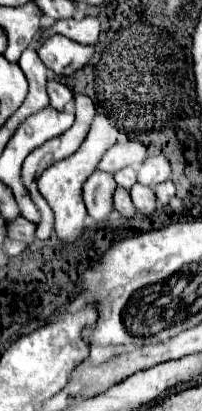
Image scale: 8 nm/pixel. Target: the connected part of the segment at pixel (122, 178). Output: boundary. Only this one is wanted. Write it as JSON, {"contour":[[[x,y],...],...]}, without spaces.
{"contour":[[[126,167],[126,169],[120,169],[118,173],[114,173],[114,179],[120,187],[124,189],[130,189],[134,183],[136,183],[136,171],[132,167]]]}

